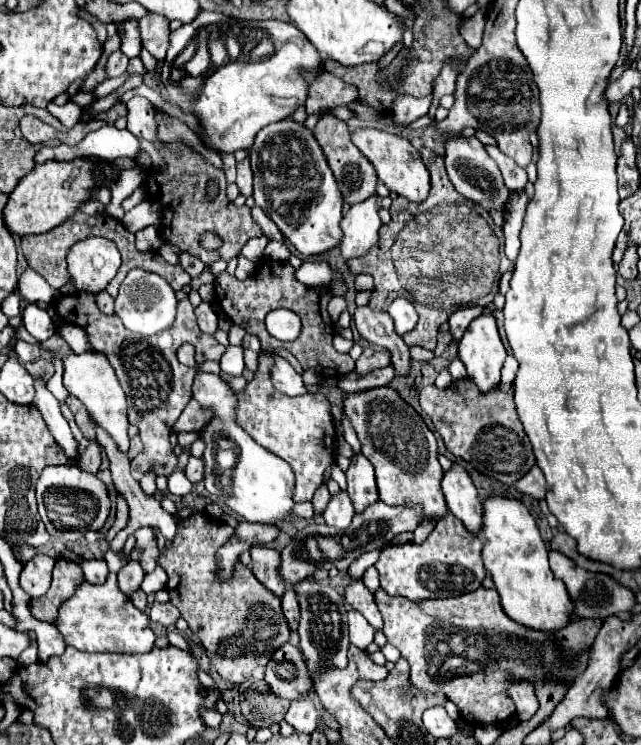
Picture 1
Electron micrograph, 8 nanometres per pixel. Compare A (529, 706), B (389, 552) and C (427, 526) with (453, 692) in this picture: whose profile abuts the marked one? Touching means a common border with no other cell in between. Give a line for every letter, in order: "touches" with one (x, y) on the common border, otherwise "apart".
A: touches (512, 698)
B: touches (426, 598)
C: apart

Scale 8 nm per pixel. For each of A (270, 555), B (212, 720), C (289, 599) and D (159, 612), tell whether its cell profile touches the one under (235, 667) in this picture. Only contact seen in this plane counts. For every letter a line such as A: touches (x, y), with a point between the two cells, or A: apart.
A: touches (261, 582)
B: apart
C: touches (283, 614)
D: touches (176, 607)

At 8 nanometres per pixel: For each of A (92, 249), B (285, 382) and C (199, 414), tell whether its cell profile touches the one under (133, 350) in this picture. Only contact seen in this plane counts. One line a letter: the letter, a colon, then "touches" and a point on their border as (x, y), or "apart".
A: touches (87, 292)
B: apart
C: touches (181, 413)

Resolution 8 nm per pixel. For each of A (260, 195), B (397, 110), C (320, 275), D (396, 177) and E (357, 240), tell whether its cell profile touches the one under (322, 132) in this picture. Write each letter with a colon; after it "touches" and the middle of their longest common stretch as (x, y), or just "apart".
A: touches (328, 164)
B: apart
C: apart
D: touches (365, 157)
E: touches (364, 200)

